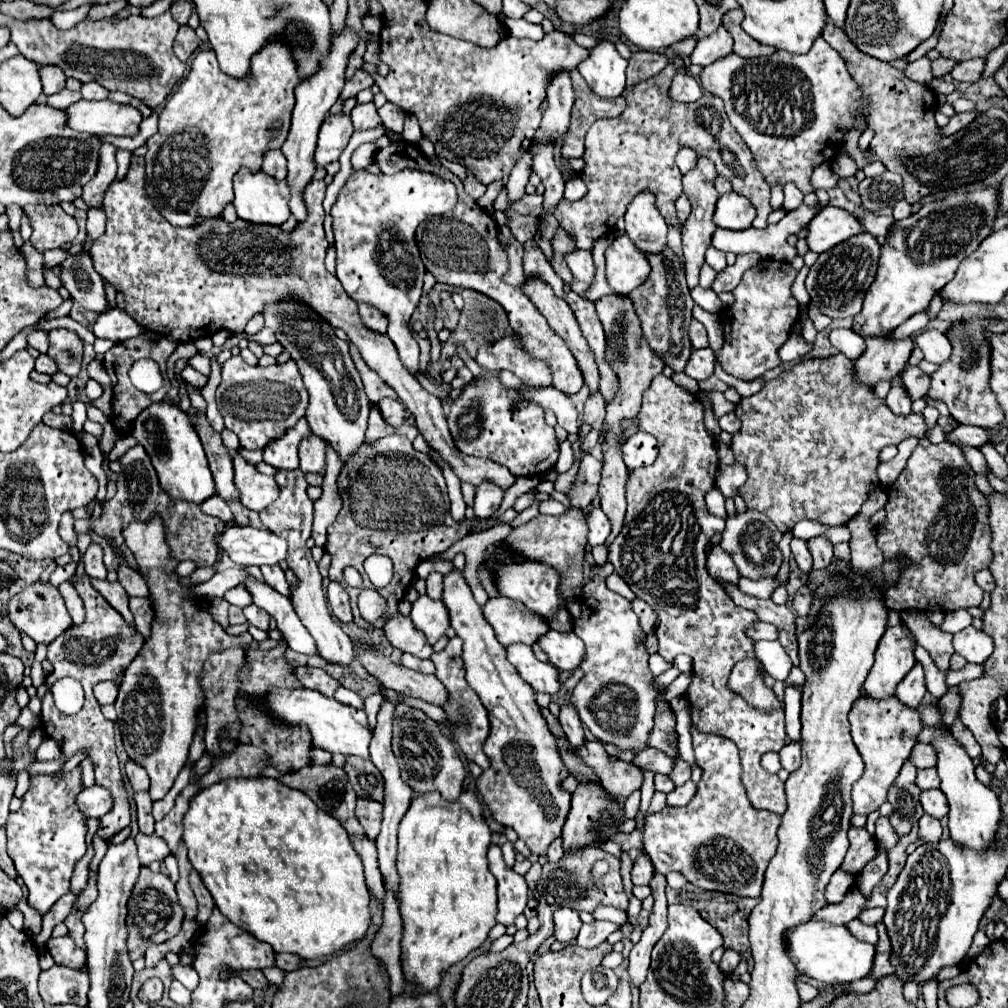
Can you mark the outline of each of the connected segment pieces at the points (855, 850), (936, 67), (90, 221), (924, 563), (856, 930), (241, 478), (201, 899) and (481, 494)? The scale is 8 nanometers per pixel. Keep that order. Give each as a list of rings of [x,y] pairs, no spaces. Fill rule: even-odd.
[[[853,828],[849,830],[849,852],[845,856],[845,862],[841,864],[843,870],[849,870],[851,874],[859,874],[863,866],[875,858],[877,842],[865,828]]]
[[[943,56],[933,60],[933,78],[941,78],[941,76],[949,74],[955,64],[957,64],[957,60],[953,62],[953,58],[943,58]]]
[[[89,210],[89,218],[87,218],[87,234],[89,240],[93,242],[95,238],[99,238],[105,232],[105,212],[103,210]]]
[[[927,438],[919,440],[913,448],[907,466],[889,488],[889,502],[885,504],[885,522],[877,524],[877,546],[883,550],[883,556],[895,558],[899,554],[907,554],[915,568],[903,568],[901,578],[893,588],[885,590],[885,604],[891,610],[931,610],[939,608],[943,612],[967,610],[971,606],[979,606],[983,598],[983,590],[975,584],[975,572],[989,568],[991,556],[991,530],[987,516],[987,500],[975,486],[975,472],[965,462],[963,452],[951,444],[931,444]]]
[[[855,918],[855,920],[851,920],[851,922],[847,924],[847,928],[849,928],[849,932],[851,932],[855,938],[865,940],[865,942],[869,942],[869,944],[877,944],[877,928],[875,928],[875,926],[867,926],[867,924],[863,924],[859,918]]]
[[[241,456],[233,458],[233,470],[235,470],[235,486],[239,490],[239,502],[255,512],[261,512],[267,508],[267,504],[275,502],[277,496],[277,484],[273,476],[259,474],[255,466],[247,464]]]
[[[191,870],[191,874],[189,874],[189,884],[191,884],[191,888],[193,888],[193,892],[195,892],[195,898],[197,898],[197,922],[201,924],[201,926],[205,926],[207,924],[207,920],[209,920],[209,916],[211,916],[211,910],[215,908],[215,902],[211,900],[211,894],[207,892],[207,888],[203,888],[203,884],[201,884],[201,880],[199,880],[199,872],[195,872],[195,870]]]
[[[481,484],[477,488],[477,496],[475,496],[475,516],[477,518],[491,518],[503,500],[503,490],[495,488],[493,484]]]

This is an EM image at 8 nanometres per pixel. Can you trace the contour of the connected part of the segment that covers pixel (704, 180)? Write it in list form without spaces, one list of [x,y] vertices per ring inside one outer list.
[[[697,158],[695,168],[689,170],[687,174],[683,174],[683,192],[689,196],[691,208],[693,208],[685,222],[685,230],[683,230],[683,254],[685,254],[685,272],[687,272],[689,288],[693,288],[699,282],[699,268],[705,262],[705,250],[711,244],[711,232],[715,232],[715,228],[717,228],[713,224],[715,202],[719,198],[719,192],[713,186],[715,178],[717,178],[717,170],[709,158]]]

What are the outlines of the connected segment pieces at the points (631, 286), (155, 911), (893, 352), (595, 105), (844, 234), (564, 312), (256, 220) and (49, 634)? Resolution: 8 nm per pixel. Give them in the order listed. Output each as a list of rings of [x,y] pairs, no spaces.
[[[619,236],[605,250],[607,258],[607,282],[617,294],[629,294],[649,278],[647,256],[635,252],[635,246],[627,236]]]
[[[141,868],[139,880],[133,888],[131,900],[129,900],[129,914],[127,914],[127,928],[129,928],[129,956],[131,960],[137,960],[145,954],[145,950],[151,944],[161,944],[169,938],[173,938],[181,930],[181,922],[185,918],[183,908],[179,906],[179,898],[175,892],[173,882],[165,874],[155,874],[149,868]]]
[[[891,334],[885,336],[863,336],[867,342],[867,350],[859,360],[855,360],[857,378],[867,384],[875,386],[879,380],[893,380],[899,372],[903,372],[909,354],[913,350],[913,338],[893,338]]]
[[[579,70],[571,72],[571,82],[575,90],[575,104],[571,110],[571,126],[561,148],[573,148],[573,158],[581,158],[585,152],[583,140],[585,140],[587,128],[599,118],[619,116],[625,108],[625,100],[623,96],[611,100],[597,98],[591,92],[591,88],[587,88],[587,82],[579,74]]]
[[[825,206],[807,224],[805,240],[807,240],[807,248],[811,252],[821,254],[859,232],[861,232],[861,224],[857,222],[857,218],[853,218],[849,212],[845,212],[841,208]]]
[[[531,276],[525,282],[525,296],[535,304],[535,308],[545,316],[549,326],[567,342],[571,348],[583,378],[591,392],[599,390],[599,370],[595,364],[593,352],[587,348],[587,342],[583,340],[583,334],[579,330],[579,324],[567,306],[565,300],[553,294],[553,288],[539,276]]]
[[[241,168],[233,178],[233,206],[241,220],[251,224],[281,226],[291,216],[287,208],[287,182],[271,180],[265,172],[251,174]]]
[[[41,580],[25,586],[19,594],[15,594],[7,602],[7,618],[11,620],[19,634],[27,634],[37,644],[51,644],[59,634],[63,634],[73,624],[59,590],[51,582]]]

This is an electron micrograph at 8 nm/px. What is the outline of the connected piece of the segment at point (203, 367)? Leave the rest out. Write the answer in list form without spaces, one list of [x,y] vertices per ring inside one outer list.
[[[195,354],[193,358],[189,358],[189,364],[191,364],[195,370],[199,370],[201,374],[205,374],[205,376],[209,376],[209,374],[211,374],[211,362],[209,362],[209,358],[207,358],[207,356]]]

